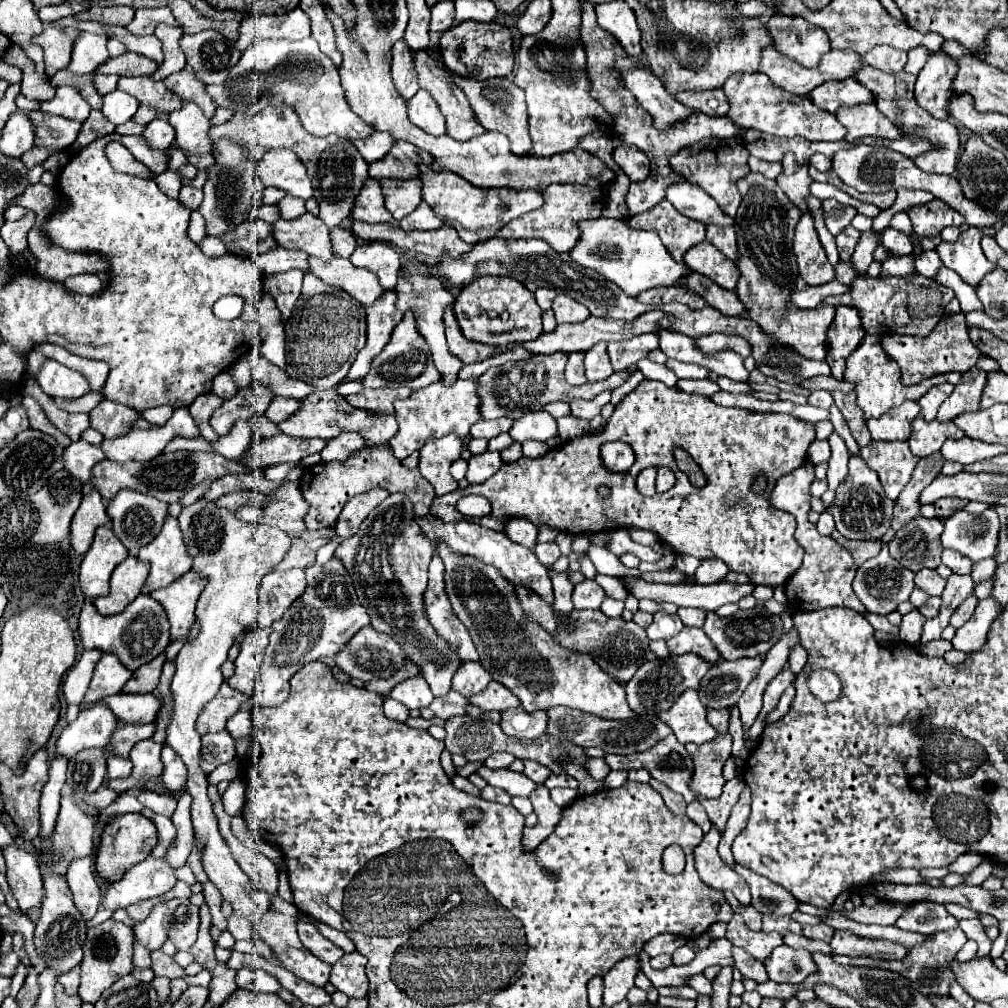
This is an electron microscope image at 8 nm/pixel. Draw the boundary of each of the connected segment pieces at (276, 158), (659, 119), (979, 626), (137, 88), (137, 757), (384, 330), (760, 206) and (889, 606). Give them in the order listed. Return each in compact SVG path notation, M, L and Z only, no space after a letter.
M291 150L265 152L265 156L257 162L257 178L263 186L279 188L301 200L309 200L313 196L305 166L297 162Z
M617 58L615 68L621 72L625 86L635 94L641 106L653 116L655 128L669 128L679 120L693 114L693 108L677 102L675 96L667 94L657 76L645 68L637 68L629 58Z
M985 598L977 604L973 616L957 630L955 638L951 640L955 650L961 650L965 654L973 654L979 648L985 646L987 640L987 630L993 622L993 618L999 616L1003 608L993 600L993 598Z
M141 76L141 78L121 78L119 80L119 90L131 94L137 98L139 104L147 104L157 108L161 114L171 114L173 110L181 108L181 98L177 98L173 92L165 88L163 82L153 80L151 76Z
M141 740L139 744L135 744L135 748L131 750L131 760L133 760L133 774L129 778L119 778L119 780L109 780L107 786L113 788L115 792L123 794L131 788L135 788L135 784L145 778L157 778L163 772L163 762L161 762L161 744L153 742L153 740Z
M387 290L371 306L365 306L367 344L359 352L345 380L359 380L361 376L365 376L369 372L369 362L373 360L373 356L377 356L385 348L385 342L389 342L393 326L397 326L397 322L403 318L403 314L395 308L395 300L397 300L395 290Z
M749 172L745 178L741 178L741 182L737 180L737 188L743 198L735 216L735 230L741 252L741 260L737 262L737 268L741 270L737 296L745 304L749 318L755 320L765 332L771 332L781 344L787 344L805 358L823 360L827 354L825 340L829 324L835 316L835 306L821 304L813 310L801 310L795 308L789 300L797 278L793 236L803 212L783 194L775 180L769 180L761 174Z
M883 546L881 554L877 554L875 558L869 558L863 566L859 566L857 576L853 580L853 590L857 598L863 602L863 606L867 608L867 612L875 612L881 616L887 616L889 612L897 610L897 606L909 598L913 588L915 588L913 572L903 568L895 558L891 558L887 546Z

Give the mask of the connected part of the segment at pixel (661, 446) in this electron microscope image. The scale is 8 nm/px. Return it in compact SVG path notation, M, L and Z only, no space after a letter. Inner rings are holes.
M645 378L631 394L627 394L615 406L613 416L607 420L601 432L585 434L557 448L551 448L541 458L519 458L517 462L503 464L501 470L483 484L477 484L477 486L469 484L463 490L457 488L445 496L437 496L431 504L431 514L443 522L457 522L463 518L455 508L457 500L463 498L465 494L479 494L491 502L493 510L489 516L473 518L473 520L497 532L505 530L505 522L509 518L527 518L535 526L551 526L567 534L597 534L597 532L615 530L615 528L641 528L641 530L655 532L659 540L665 546L669 546L675 554L695 556L699 560L719 558L729 566L729 570L747 574L753 584L781 586L795 574L795 570L803 562L803 550L793 538L797 522L793 520L793 514L775 510L769 498L765 498L765 494L753 494L749 486L753 486L753 478L757 474L769 474L769 486L773 488L777 478L793 472L797 466L801 466L801 462L805 462L807 448L811 446L813 440L815 440L813 422L793 418L791 414L759 414L759 412L749 412L741 408L723 408L723 406L717 406L707 396L687 394L679 388L667 388L665 384L657 380ZM609 440L621 440L633 448L635 464L631 466L631 470L615 474L603 466L599 458L599 450L603 442L609 442ZM675 448L683 448L685 452L689 452L691 458L701 466L701 470L707 476L705 488L695 490L695 486L687 480L687 476L677 468L675 456L673 456ZM649 466L653 468L667 466L669 470L673 470L677 476L675 486L669 492L655 494L651 498L637 494L635 476L637 472ZM599 486L607 486L611 490L607 498L597 494Z

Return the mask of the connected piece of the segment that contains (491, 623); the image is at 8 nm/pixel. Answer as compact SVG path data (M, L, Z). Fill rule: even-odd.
M437 546L437 554L445 564L445 588L457 618L465 624L479 654L479 662L493 674L497 682L507 686L525 710L547 710L551 706L567 706L595 714L605 720L637 718L625 700L625 688L581 654L571 654L535 622L529 622L517 606L511 582L505 582L493 566L477 562L463 554L453 554L445 546Z

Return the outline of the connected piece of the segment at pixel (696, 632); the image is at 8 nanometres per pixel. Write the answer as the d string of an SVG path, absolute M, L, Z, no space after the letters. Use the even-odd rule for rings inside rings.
M683 628L677 636L667 640L667 646L673 656L693 652L693 654L701 656L705 662L709 662L711 666L719 662L717 650L713 650L713 644L709 642L707 634L701 628Z

